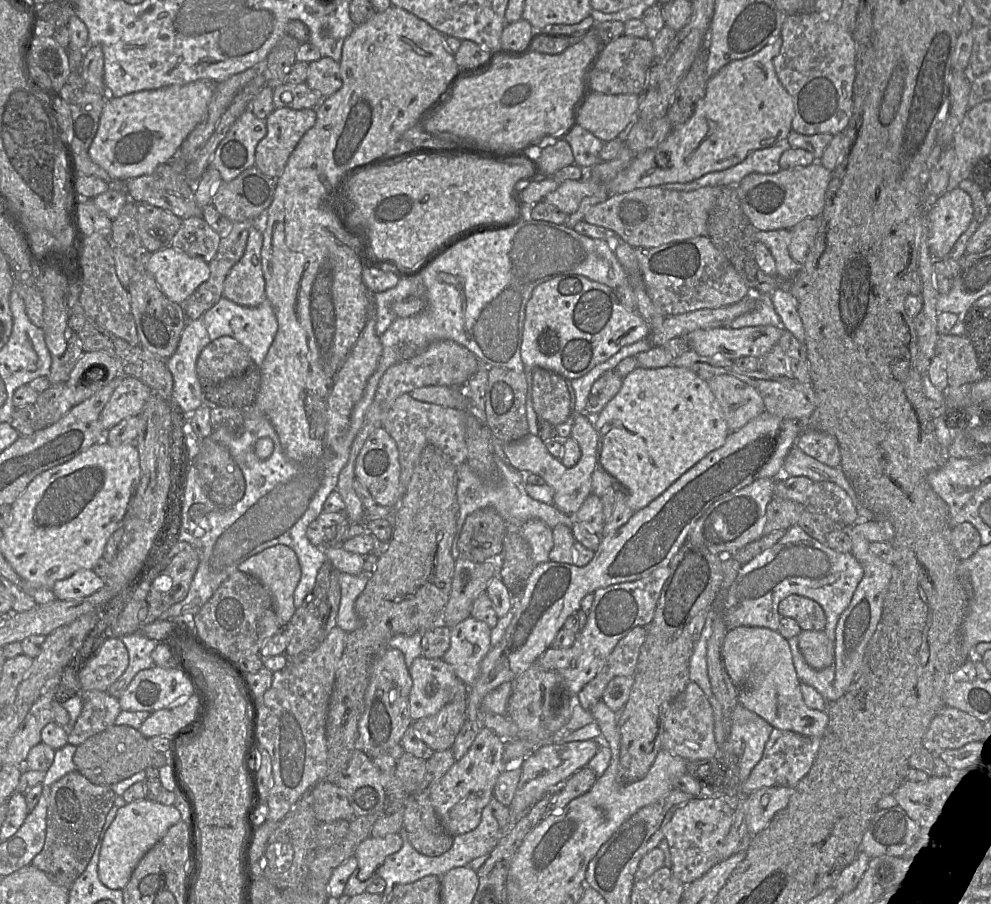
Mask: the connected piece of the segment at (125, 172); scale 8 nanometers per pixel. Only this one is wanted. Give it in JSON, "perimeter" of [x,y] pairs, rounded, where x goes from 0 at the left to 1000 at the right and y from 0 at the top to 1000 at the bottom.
{"perimeter":[[[203,87],[187,94],[172,94],[109,108],[101,127],[99,144],[89,165],[92,177],[103,185],[114,199],[152,192],[160,183],[172,179],[179,171],[184,157],[207,127],[217,95],[218,91]]]}

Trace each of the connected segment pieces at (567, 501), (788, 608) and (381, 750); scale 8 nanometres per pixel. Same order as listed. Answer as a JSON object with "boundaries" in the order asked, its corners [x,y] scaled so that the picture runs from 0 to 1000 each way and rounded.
{"boundaries":[[[[590,457],[580,460],[575,485],[583,491],[586,506],[576,518],[569,517],[565,508],[558,506],[543,481],[533,479],[523,488],[508,490],[508,500],[513,512],[526,523],[538,523],[545,527],[549,534],[558,542],[558,559],[571,570],[579,570],[596,546],[596,525],[602,518],[602,479],[599,475],[598,462]]],[[[805,658],[790,663],[785,670],[788,684],[797,684],[804,688],[809,698],[830,698],[834,681],[822,665]]],[[[388,717],[375,732],[372,754],[367,769],[367,783],[361,798],[360,829],[374,838],[390,833],[403,824],[416,800],[413,791],[413,768],[416,751],[408,723],[400,717]]]]}

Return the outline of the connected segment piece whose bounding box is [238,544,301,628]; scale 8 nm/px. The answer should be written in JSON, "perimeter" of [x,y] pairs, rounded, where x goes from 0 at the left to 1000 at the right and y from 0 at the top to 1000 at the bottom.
{"perimeter":[[[281,602],[251,616],[240,625],[240,632],[256,637],[271,653],[276,676],[287,695],[299,676],[296,657],[304,638],[299,612]]]}

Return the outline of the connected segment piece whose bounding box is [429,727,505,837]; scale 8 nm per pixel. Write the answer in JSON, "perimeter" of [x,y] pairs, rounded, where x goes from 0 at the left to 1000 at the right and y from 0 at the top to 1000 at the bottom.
{"perimeter":[[[486,804],[466,838],[459,842],[434,875],[434,886],[448,918],[455,925],[479,917],[486,896],[497,882],[498,868],[510,850],[510,820],[492,805]]]}

